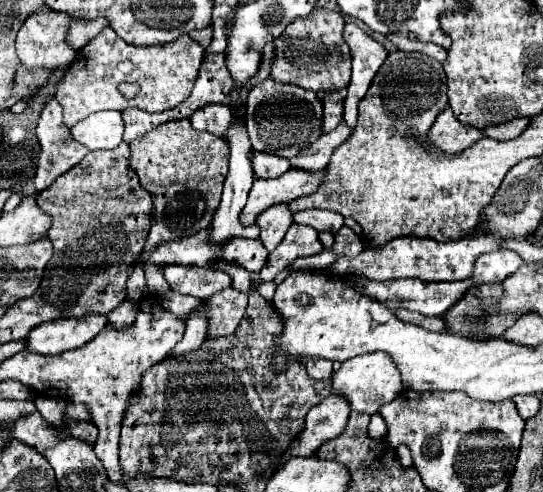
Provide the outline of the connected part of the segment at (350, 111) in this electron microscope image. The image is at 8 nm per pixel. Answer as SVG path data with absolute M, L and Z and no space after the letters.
M346 22L344 26L344 40L350 46L352 56L352 78L346 88L346 100L344 100L344 122L354 128L356 116L358 116L358 102L368 92L374 74L384 64L388 52L382 44L372 40L362 28L358 28L352 22Z

